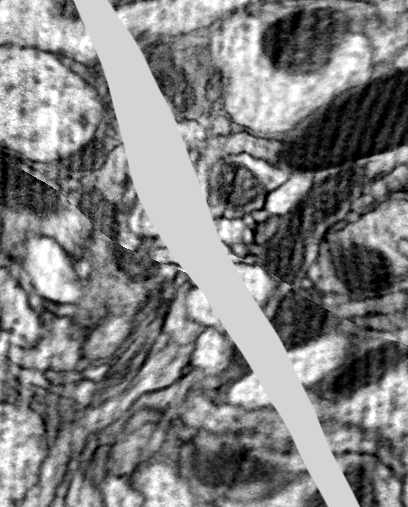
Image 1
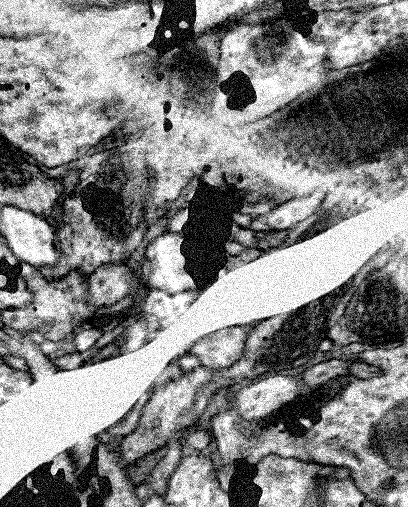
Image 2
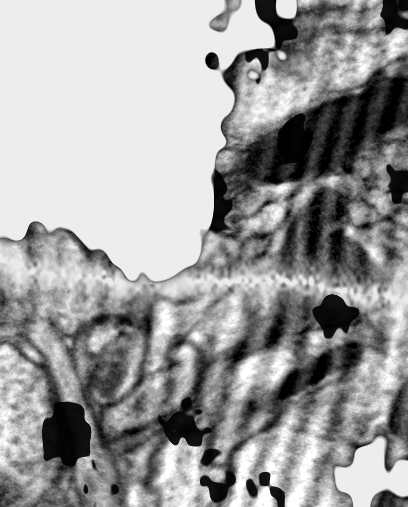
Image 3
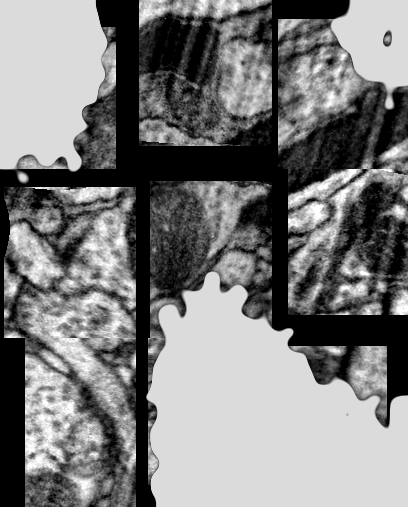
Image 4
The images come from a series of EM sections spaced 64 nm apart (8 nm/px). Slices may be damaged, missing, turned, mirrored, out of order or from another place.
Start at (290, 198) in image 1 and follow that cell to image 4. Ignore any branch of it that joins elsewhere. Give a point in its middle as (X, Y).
(305, 220)

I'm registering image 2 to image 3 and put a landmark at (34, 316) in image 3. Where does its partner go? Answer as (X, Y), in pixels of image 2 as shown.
(14, 322)

